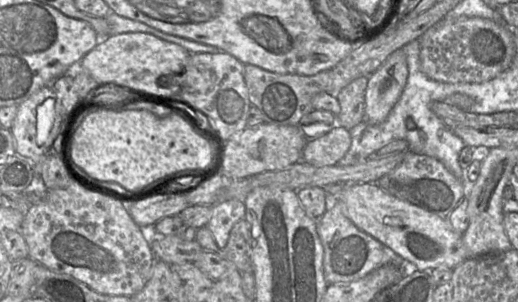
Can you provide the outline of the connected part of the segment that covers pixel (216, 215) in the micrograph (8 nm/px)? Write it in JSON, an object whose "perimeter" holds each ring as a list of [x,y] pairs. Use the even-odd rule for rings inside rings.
{"perimeter":[[[243,200],[219,201],[212,206],[212,217],[207,224],[219,248],[228,242],[232,227],[245,217],[246,206]]]}

